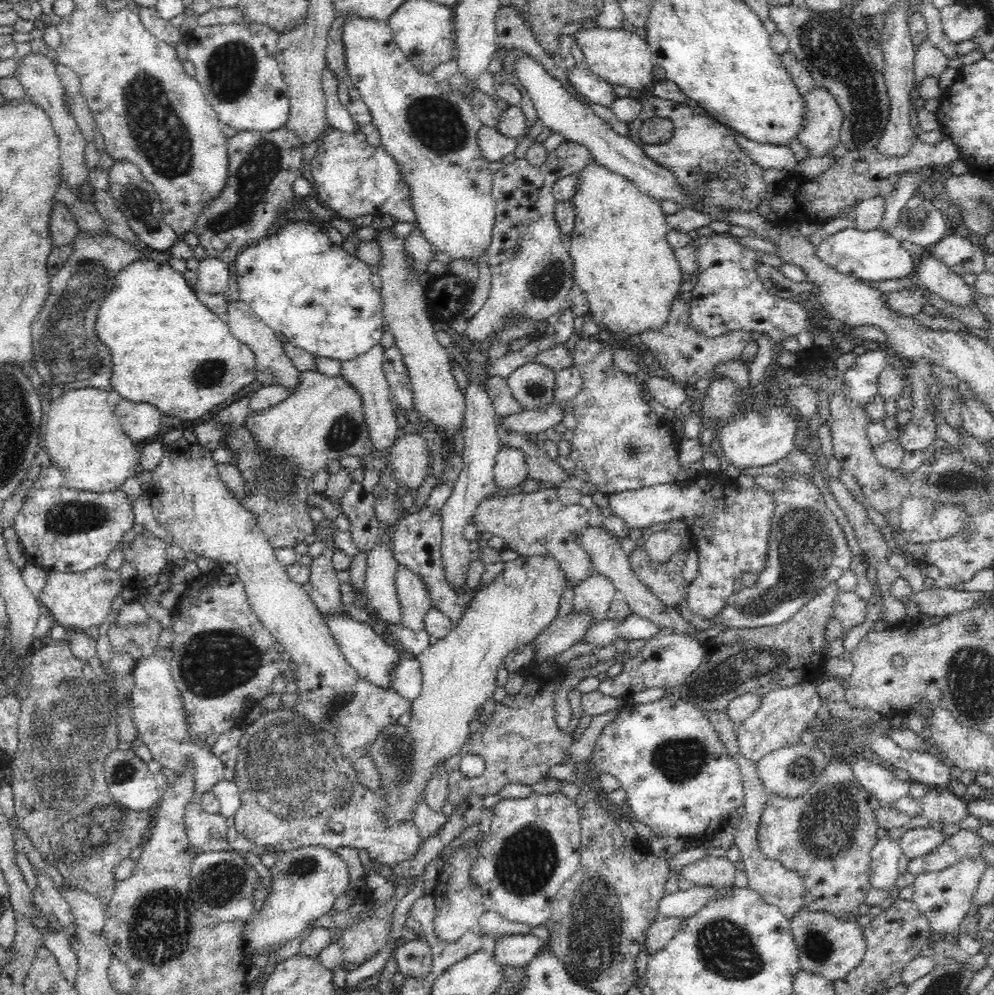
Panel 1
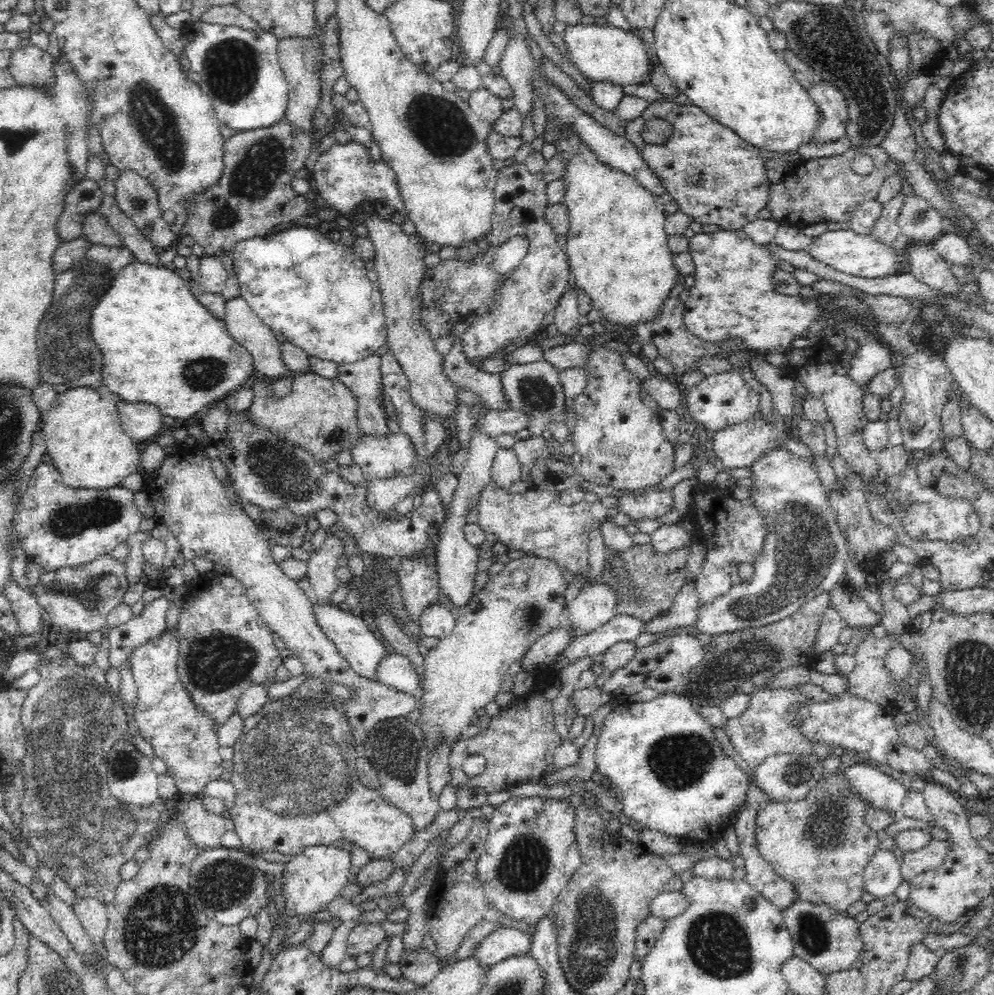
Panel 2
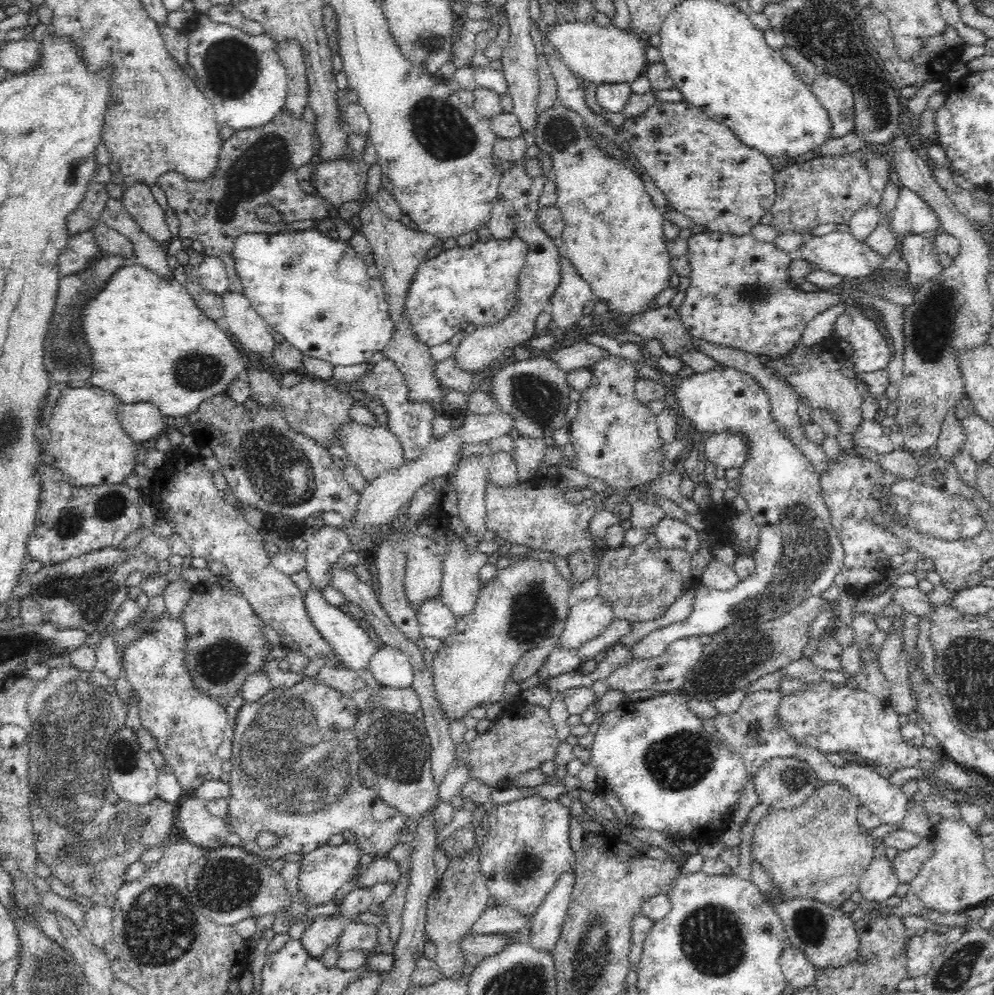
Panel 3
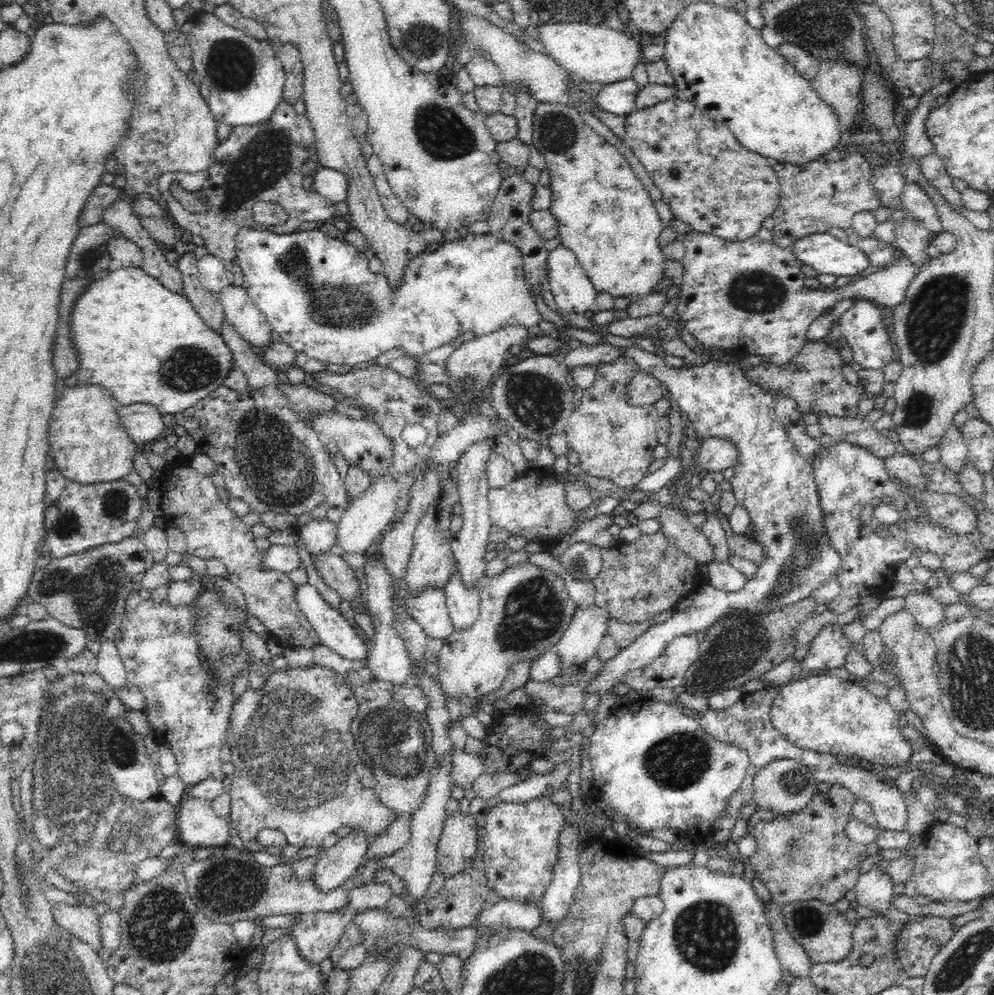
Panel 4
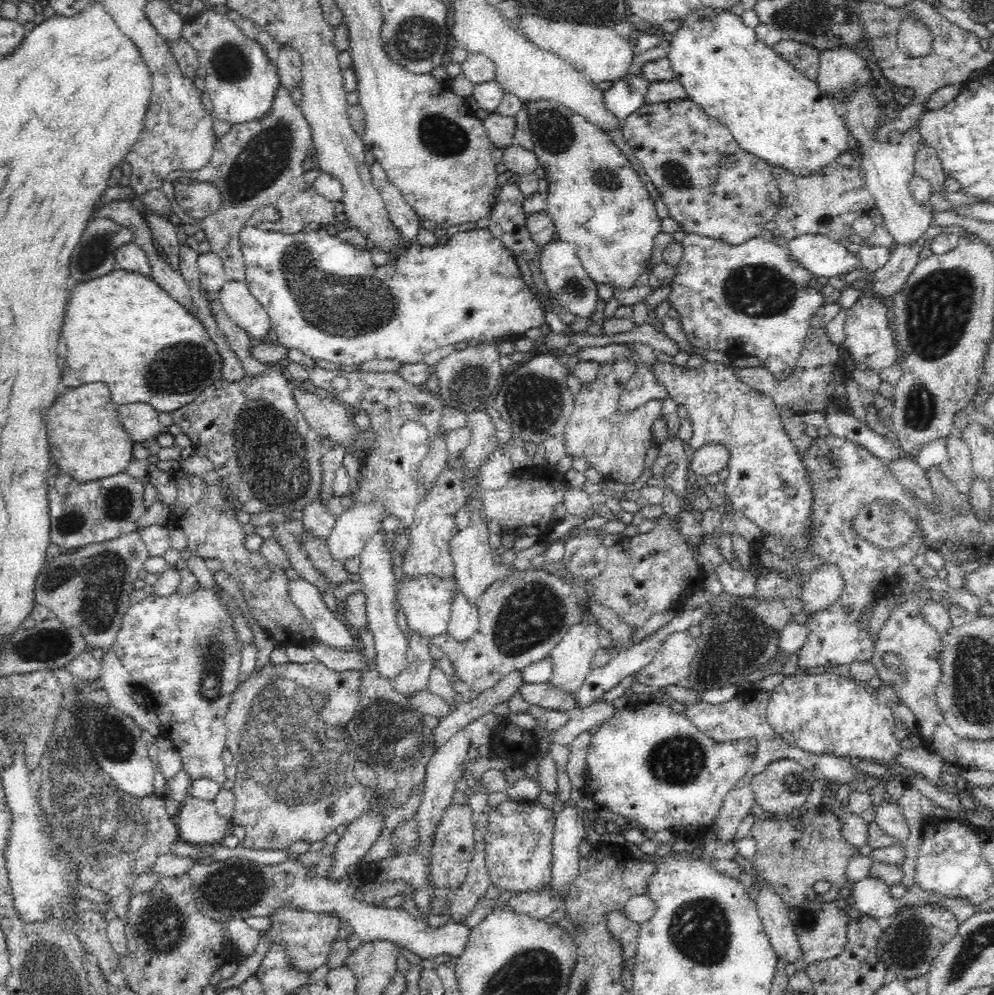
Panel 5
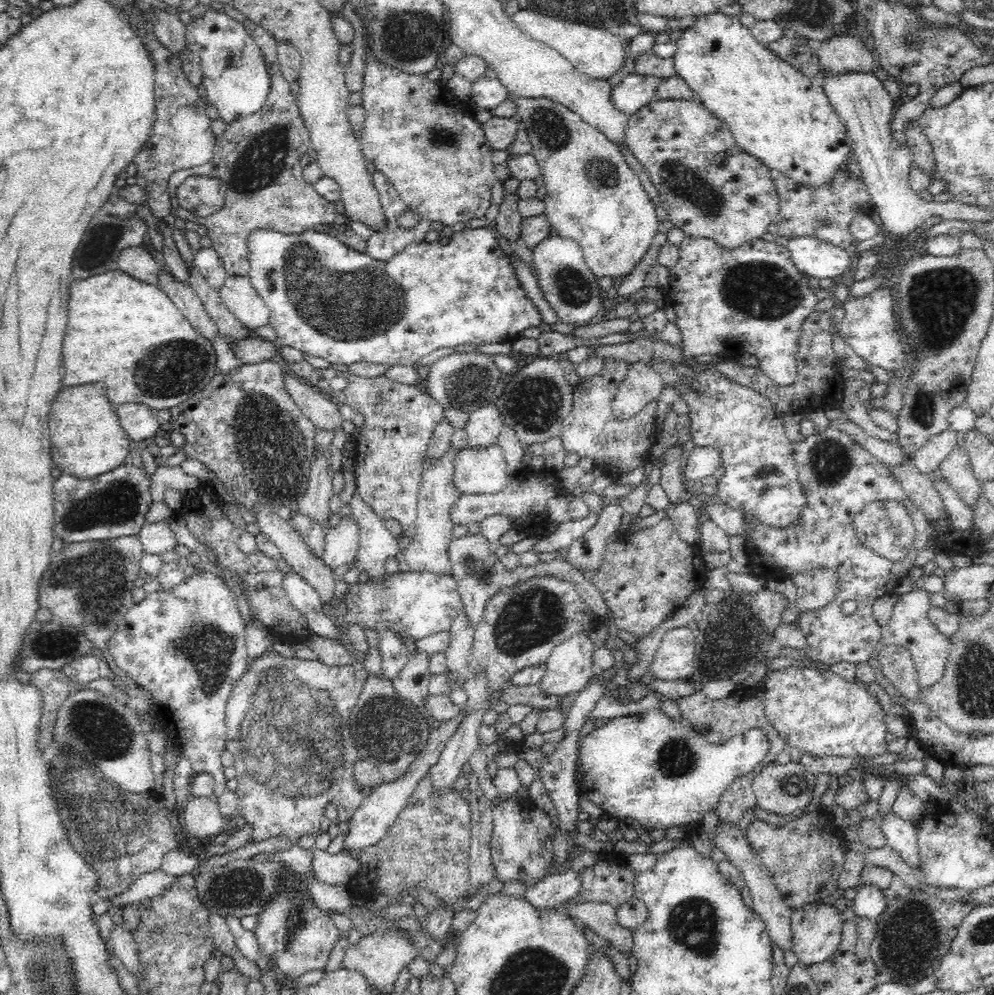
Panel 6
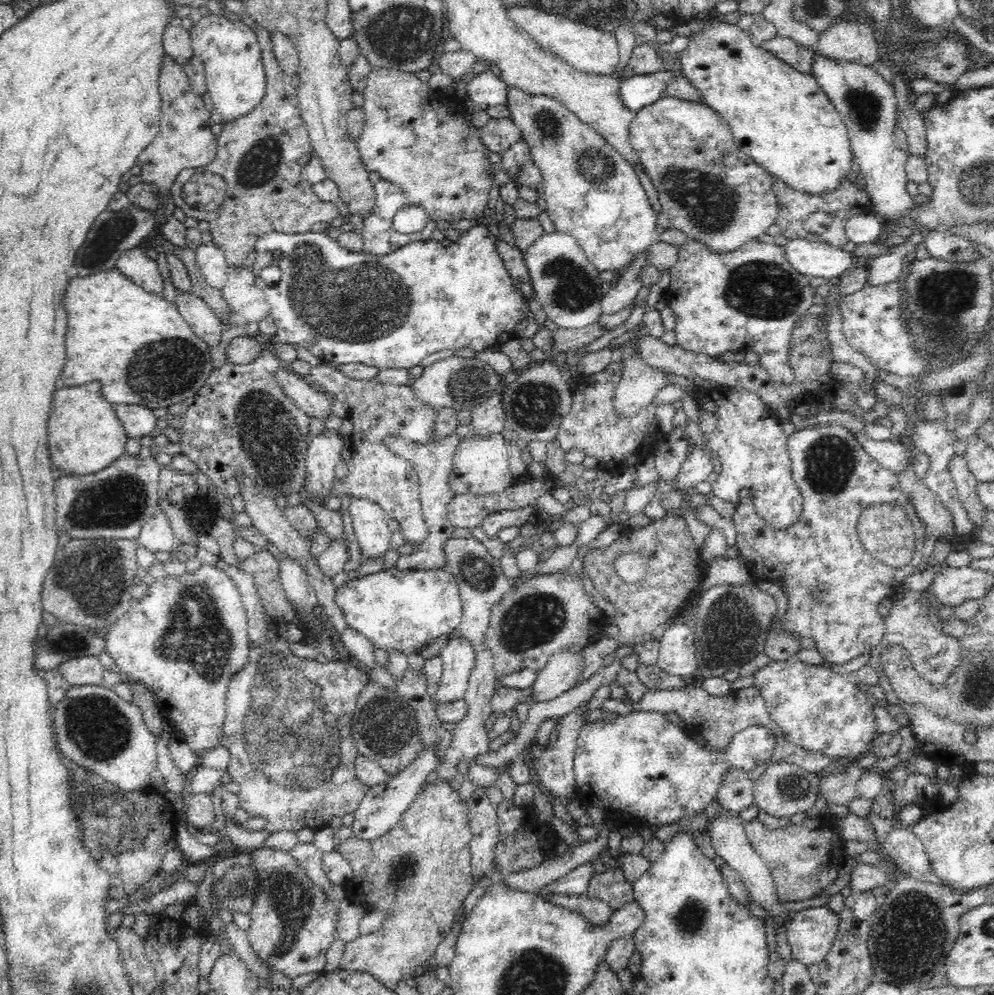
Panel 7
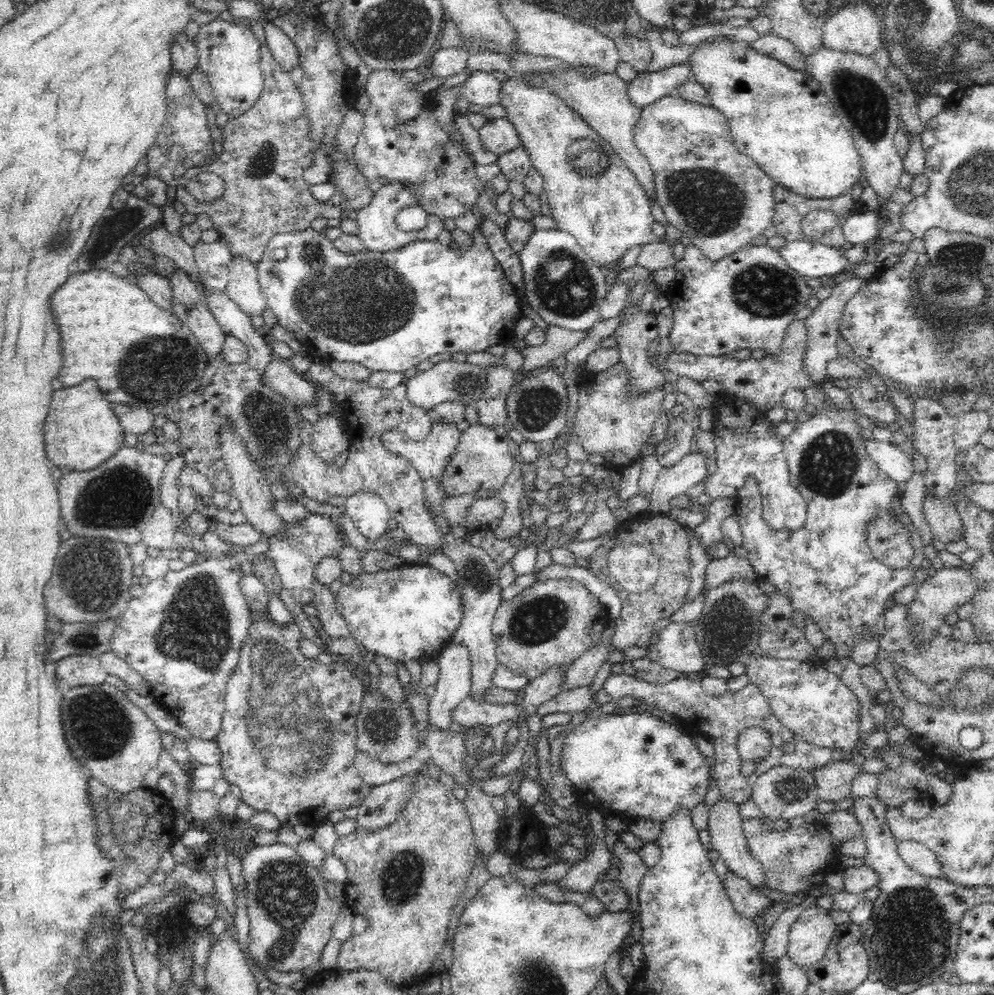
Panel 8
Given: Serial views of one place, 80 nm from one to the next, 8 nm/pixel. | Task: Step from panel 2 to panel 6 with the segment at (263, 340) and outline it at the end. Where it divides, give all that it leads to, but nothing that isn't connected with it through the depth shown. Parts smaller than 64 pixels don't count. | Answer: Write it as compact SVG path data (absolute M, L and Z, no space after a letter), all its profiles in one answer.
M248 275L229 276L219 292L228 311L253 335L256 328L269 323L271 311L255 291Z

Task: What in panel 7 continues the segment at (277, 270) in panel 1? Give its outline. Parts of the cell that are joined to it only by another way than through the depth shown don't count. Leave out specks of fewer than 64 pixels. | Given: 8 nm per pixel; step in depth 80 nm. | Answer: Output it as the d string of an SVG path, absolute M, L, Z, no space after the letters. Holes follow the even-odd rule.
M485 221L468 229L466 233L461 233L462 238L458 242L438 243L434 240L424 240L410 242L403 248L390 252L386 256L375 256L370 252L353 252L342 248L332 237L328 237L326 231L323 233L306 232L306 233L264 233L256 241L255 262L252 270L255 275L255 284L263 291L267 304L271 307L271 315L275 321L277 332L272 341L288 343L307 348L314 356L321 358L325 363L336 362L336 364L359 363L366 366L380 369L398 369L406 368L409 370L418 366L426 356L434 354L439 350L458 350L458 348L472 348L475 351L484 351L492 345L501 345L508 343L509 340L516 339L514 326L520 324L523 320L533 317L527 306L526 298L513 284L502 258L500 258L496 249L496 240L491 233L491 227ZM273 251L280 251L280 258L273 258ZM276 266L281 271L280 280L274 284L266 284L261 278L261 272L264 268Z

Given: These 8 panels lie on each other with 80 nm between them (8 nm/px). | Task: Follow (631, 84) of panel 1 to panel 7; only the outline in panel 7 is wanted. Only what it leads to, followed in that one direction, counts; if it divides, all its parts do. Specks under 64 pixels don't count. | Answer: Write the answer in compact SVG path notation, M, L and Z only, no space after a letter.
M516 4L507 9L508 16L517 24L518 29L526 32L546 52L556 52L570 66L588 75L611 75L618 66L618 44L616 36L593 28L587 23L579 23L562 15L550 14L526 5Z

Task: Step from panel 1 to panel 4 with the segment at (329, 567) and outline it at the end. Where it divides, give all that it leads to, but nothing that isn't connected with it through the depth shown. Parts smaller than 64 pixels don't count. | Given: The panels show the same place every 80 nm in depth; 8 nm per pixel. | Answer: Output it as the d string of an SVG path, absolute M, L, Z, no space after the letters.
M311 517L306 524L300 525L299 532L312 562L322 553L332 551L332 553L339 554L339 550L335 548L336 531L337 525L329 522L327 518L316 520Z

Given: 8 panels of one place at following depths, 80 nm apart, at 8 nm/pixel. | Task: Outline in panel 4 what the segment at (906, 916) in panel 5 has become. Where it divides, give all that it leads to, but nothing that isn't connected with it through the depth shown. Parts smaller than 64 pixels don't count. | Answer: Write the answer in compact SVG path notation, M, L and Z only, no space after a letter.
M931 915L922 920L899 924L895 940L895 955L903 976L925 977L932 959L957 931L952 919Z

